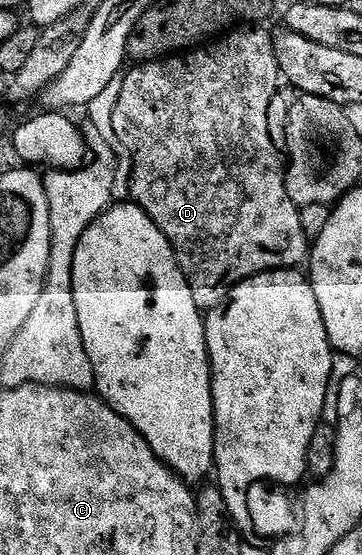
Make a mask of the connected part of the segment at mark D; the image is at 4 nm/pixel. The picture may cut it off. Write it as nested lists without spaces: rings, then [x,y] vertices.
[[[235,27],[193,51],[183,51],[157,61],[135,64],[134,70],[122,77],[120,99],[116,99],[116,111],[108,117],[111,129],[109,132],[118,136],[117,144],[122,144],[130,152],[130,161],[134,164],[134,174],[130,177],[133,204],[139,205],[168,239],[178,260],[178,266],[188,279],[188,287],[192,287],[192,299],[196,299],[196,307],[200,311],[216,308],[232,291],[232,287],[236,287],[241,281],[261,273],[271,273],[273,269],[293,269],[301,266],[301,261],[305,257],[307,260],[312,253],[312,241],[306,232],[301,208],[295,205],[288,195],[287,166],[282,165],[282,157],[278,154],[279,146],[272,139],[272,135],[268,135],[268,103],[272,103],[272,99],[280,91],[280,74],[271,30],[262,28],[266,27]]]

